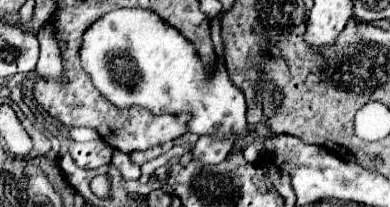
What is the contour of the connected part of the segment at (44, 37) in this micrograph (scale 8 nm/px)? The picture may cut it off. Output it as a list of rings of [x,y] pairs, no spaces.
[[[50,20],[45,22],[39,30],[38,40],[40,52],[35,69],[36,73],[38,73],[40,77],[46,77],[46,79],[66,81],[64,61],[62,61],[62,51],[60,51],[55,39]]]

